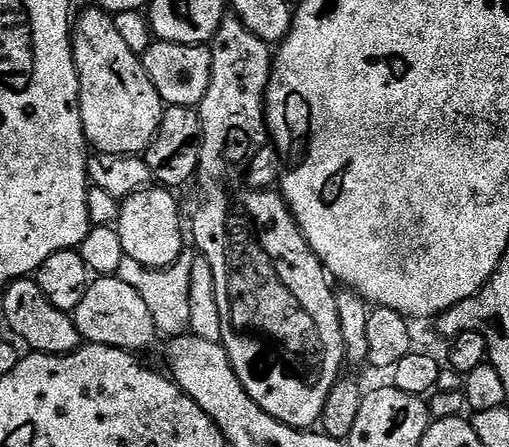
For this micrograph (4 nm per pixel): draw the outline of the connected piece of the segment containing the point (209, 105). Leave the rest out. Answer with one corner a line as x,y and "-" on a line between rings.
235,17
225,18
210,46
210,85
198,108
201,207
192,215
190,239
196,242
195,250
202,259
204,254
212,270
210,286
216,292
218,313
222,313
222,344
246,393
250,393
252,400
270,413
270,417
291,427
312,429
321,422
330,391
342,378
340,370
346,367
333,280
320,264
320,258
310,249
304,230
296,224
292,210
279,190
231,191
222,180
216,179
219,167
232,167
243,161
244,151
240,147
255,148
265,142
264,94
268,92
272,76
274,51

